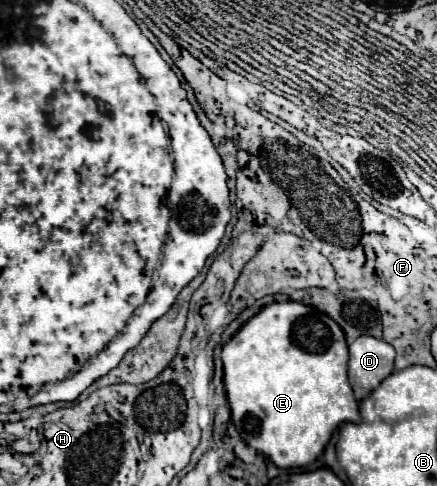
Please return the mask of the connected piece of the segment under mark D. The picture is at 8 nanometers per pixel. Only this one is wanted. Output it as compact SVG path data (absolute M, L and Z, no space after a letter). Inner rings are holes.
M360 336L349 345L348 378L356 400L364 400L392 374L394 348L378 338Z

